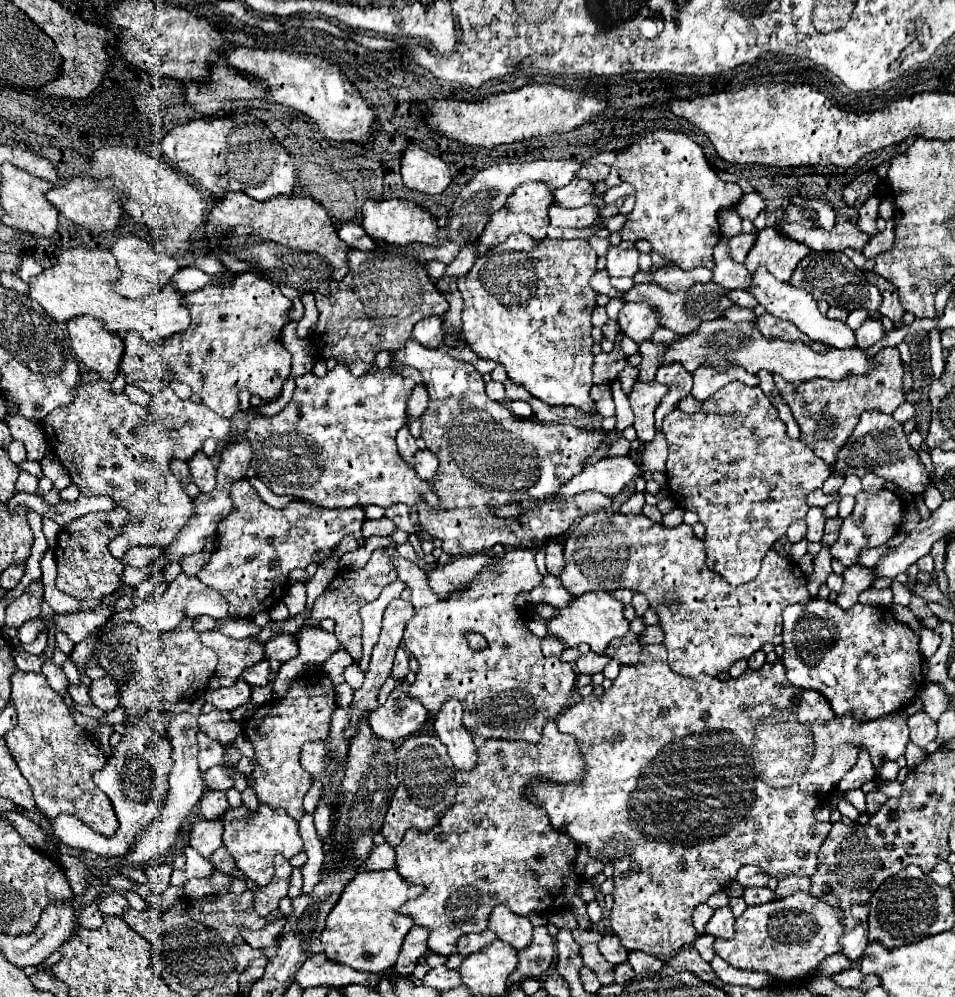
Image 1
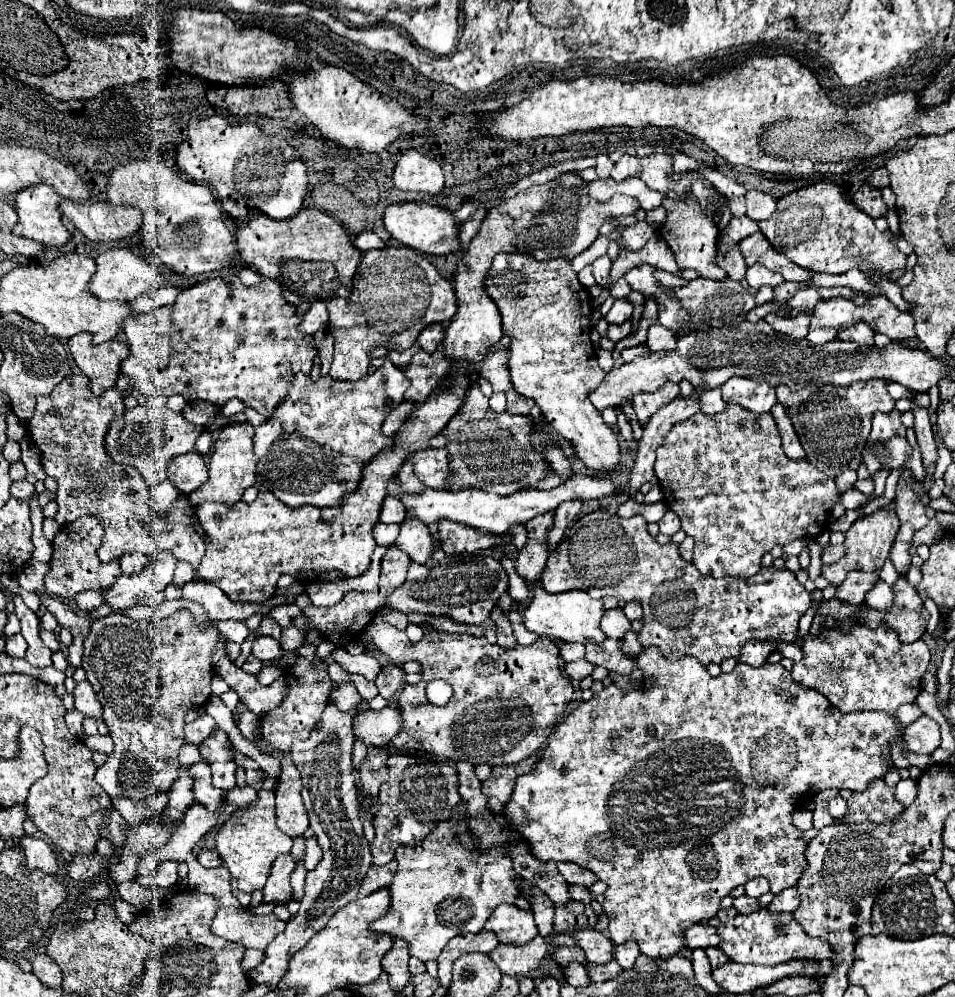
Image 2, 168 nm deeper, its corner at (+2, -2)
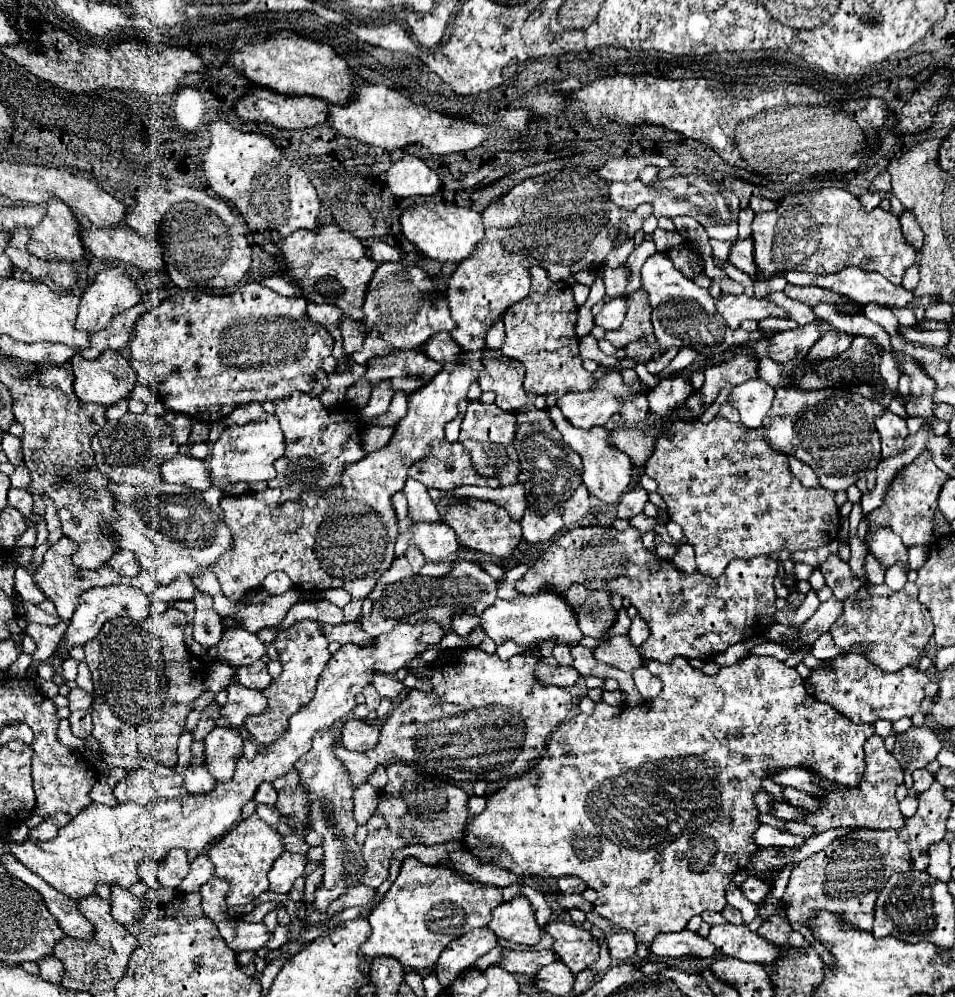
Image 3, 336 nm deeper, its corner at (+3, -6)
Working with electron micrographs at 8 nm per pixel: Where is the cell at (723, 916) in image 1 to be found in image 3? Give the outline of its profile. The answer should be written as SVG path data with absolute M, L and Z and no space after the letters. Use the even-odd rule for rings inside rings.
M691 930L657 934L649 950L653 950L653 954L659 958L681 958L687 954L697 954L701 958L713 958L717 952L709 940L701 938L697 932L691 932Z

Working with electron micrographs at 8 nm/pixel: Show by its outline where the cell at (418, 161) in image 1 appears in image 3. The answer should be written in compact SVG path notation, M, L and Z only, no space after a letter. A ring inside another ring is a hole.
M407 154L387 170L387 186L399 198L431 196L439 192L439 176L419 158Z

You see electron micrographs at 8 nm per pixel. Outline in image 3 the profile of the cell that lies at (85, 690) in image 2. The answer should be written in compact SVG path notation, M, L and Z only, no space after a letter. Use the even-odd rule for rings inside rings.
M75 688L75 690L71 690L69 694L67 694L67 700L69 700L69 710L73 712L73 710L89 710L91 708L91 704L93 704L93 698L85 692L85 690L81 690L81 688Z

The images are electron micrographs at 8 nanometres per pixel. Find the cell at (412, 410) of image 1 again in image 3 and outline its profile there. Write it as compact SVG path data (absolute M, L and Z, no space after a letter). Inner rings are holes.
M369 426L365 428L365 432L361 434L361 442L363 442L363 450L365 454L369 452L375 452L375 450L381 450L393 436L393 426L387 428L387 426Z

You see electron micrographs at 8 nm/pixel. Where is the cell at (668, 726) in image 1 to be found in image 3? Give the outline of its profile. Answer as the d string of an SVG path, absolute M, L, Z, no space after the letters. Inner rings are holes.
M683 656L673 658L667 664L657 660L649 660L647 668L651 674L661 678L663 690L655 700L643 702L641 706L609 706L599 702L591 716L577 714L557 726L553 738L547 746L545 756L537 762L533 770L527 774L509 780L503 788L493 792L487 798L487 806L481 814L469 818L463 846L477 856L481 862L495 864L515 876L537 876L537 878L561 878L561 876L577 876L581 878L587 888L597 892L595 912L603 918L611 920L615 926L627 928L635 934L637 942L649 946L649 942L661 932L681 932L689 918L701 914L705 910L721 912L727 906L725 888L731 882L733 874L745 870L751 864L751 856L759 852L757 844L753 842L753 834L759 828L757 814L759 810L753 804L753 794L761 790L761 778L765 778L765 766L799 766L813 772L821 772L831 782L839 782L845 786L855 786L861 780L865 770L865 754L863 744L869 736L873 736L873 728L869 724L853 724L849 718L841 718L833 706L823 704L805 692L805 680L799 676L795 668L789 668L785 662L779 662L771 656L747 656L733 666L721 666L717 674L705 676L701 670L693 668Z

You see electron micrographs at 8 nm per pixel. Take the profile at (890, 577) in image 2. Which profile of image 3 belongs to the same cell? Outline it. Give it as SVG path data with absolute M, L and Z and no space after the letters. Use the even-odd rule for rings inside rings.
M869 552L865 558L865 578L871 584L883 584L883 576L885 576L885 566Z

